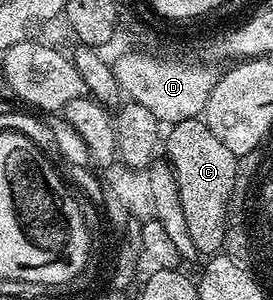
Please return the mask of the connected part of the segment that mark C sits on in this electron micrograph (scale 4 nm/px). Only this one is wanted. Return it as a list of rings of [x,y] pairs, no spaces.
[[[203,118],[187,119],[171,124],[166,135],[168,155],[166,162],[172,167],[178,181],[178,197],[182,197],[182,214],[186,216],[186,233],[194,240],[199,254],[204,257],[222,251],[224,204],[229,188],[234,184],[237,156],[204,124]]]

